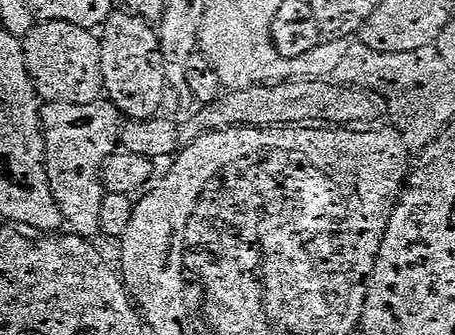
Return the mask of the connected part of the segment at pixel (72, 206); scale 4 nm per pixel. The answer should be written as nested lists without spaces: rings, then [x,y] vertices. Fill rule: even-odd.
[[[106,99],[84,105],[46,103],[40,110],[54,199],[69,230],[72,232],[78,227],[79,236],[94,239],[101,234],[102,203],[106,194],[100,174],[121,144],[124,116],[112,101]]]

